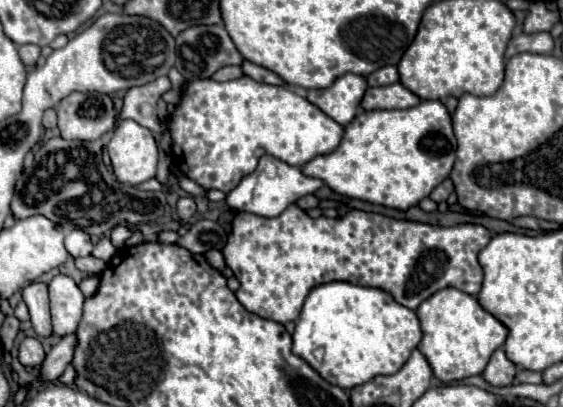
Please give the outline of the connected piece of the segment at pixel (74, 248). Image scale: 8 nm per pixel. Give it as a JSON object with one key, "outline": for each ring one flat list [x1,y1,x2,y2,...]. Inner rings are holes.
{"outline":[[72,230,66,234,66,250,78,258,78,256,90,256,92,254,92,238,84,230]]}

